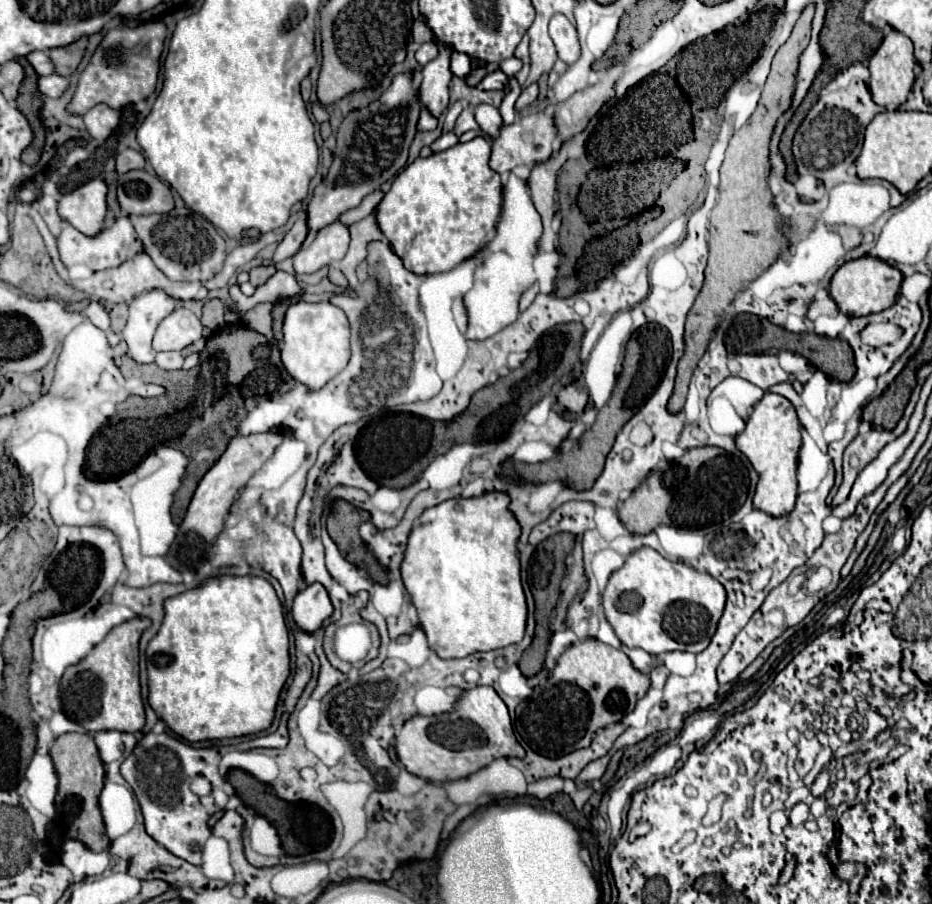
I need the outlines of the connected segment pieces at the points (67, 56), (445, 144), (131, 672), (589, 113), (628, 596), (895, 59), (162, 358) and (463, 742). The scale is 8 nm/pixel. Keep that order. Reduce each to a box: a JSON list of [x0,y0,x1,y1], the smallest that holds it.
[[49,36,87,76],[429,132,459,152],[59,618,151,732],[553,66,621,142],[603,548,725,656],[869,30,915,106],[155,352,183,370],[395,686,525,784]]

